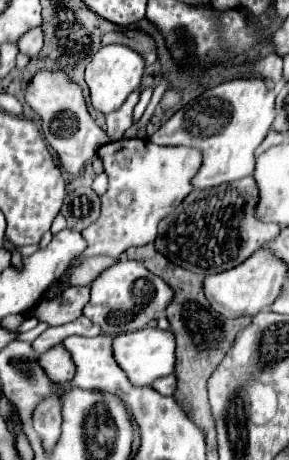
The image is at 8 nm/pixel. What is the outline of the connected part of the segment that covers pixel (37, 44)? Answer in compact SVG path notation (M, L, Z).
M39 27L39 29L33 29L31 33L25 33L25 35L19 39L17 47L19 47L19 53L35 59L37 53L41 51L41 47L43 47L43 31L41 31L41 27Z

